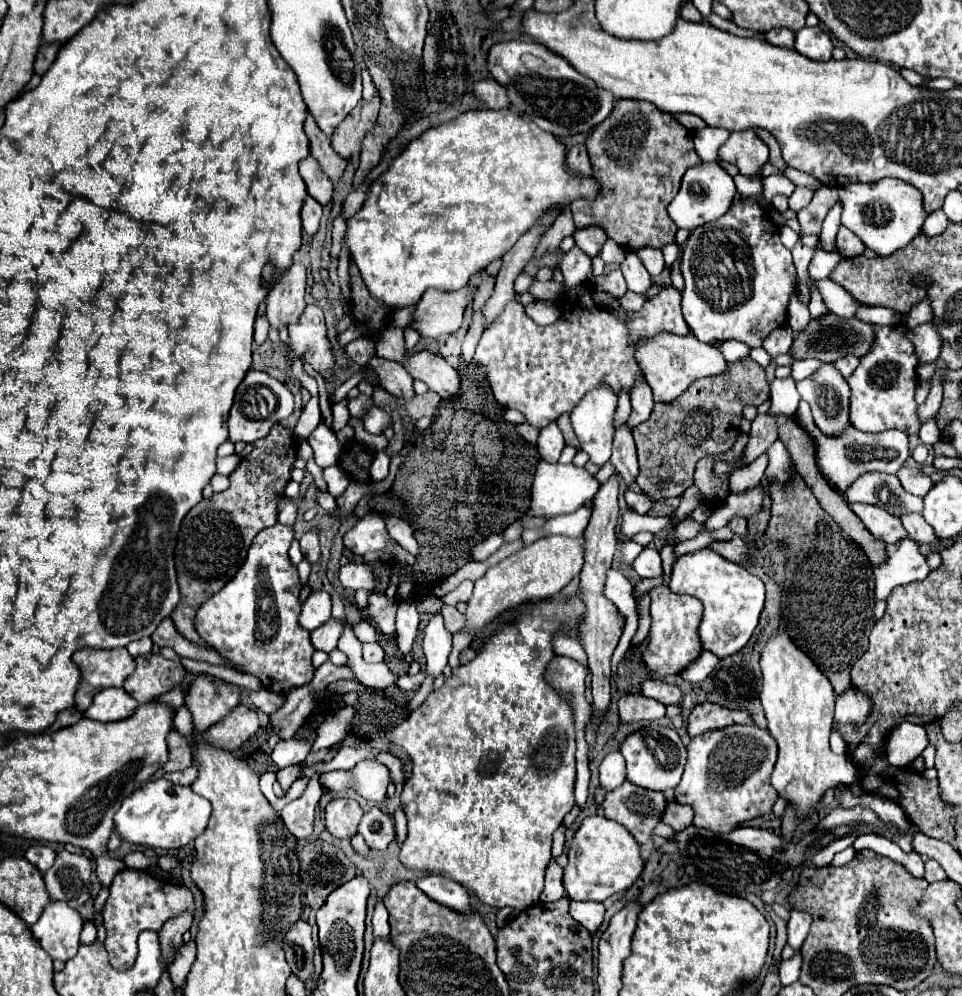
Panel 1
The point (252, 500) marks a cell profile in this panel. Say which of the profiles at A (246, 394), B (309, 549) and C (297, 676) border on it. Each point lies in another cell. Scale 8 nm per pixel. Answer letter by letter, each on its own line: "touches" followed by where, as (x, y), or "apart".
A: touches (268, 433)
B: apart
C: touches (224, 584)

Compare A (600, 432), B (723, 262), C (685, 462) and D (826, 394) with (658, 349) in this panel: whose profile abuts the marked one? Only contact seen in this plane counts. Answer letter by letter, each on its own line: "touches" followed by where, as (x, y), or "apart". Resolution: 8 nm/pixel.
A: apart
B: touches (701, 341)
C: touches (691, 384)
D: apart

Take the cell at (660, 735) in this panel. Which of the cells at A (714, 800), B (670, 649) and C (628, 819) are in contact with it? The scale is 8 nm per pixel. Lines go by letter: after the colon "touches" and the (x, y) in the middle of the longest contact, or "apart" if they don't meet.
A: touches (683, 769)
B: apart
C: touches (638, 785)

